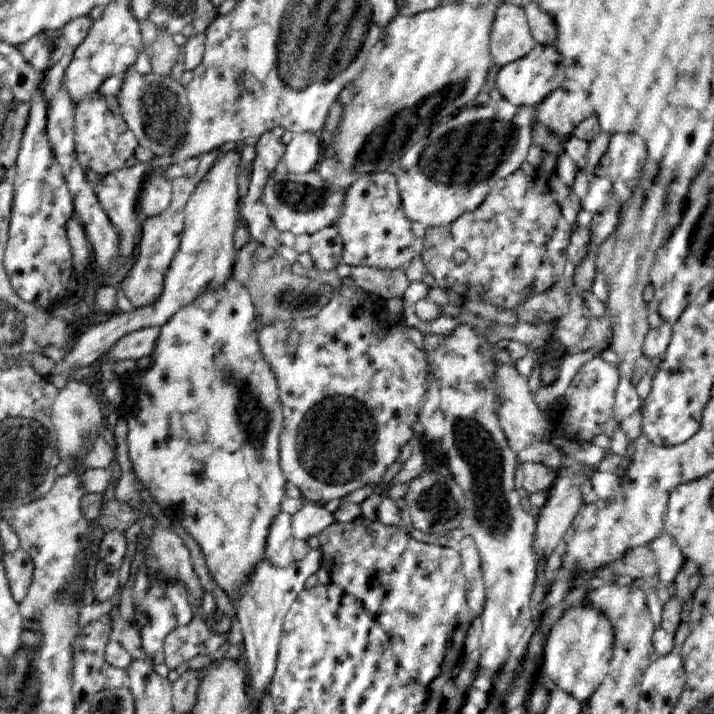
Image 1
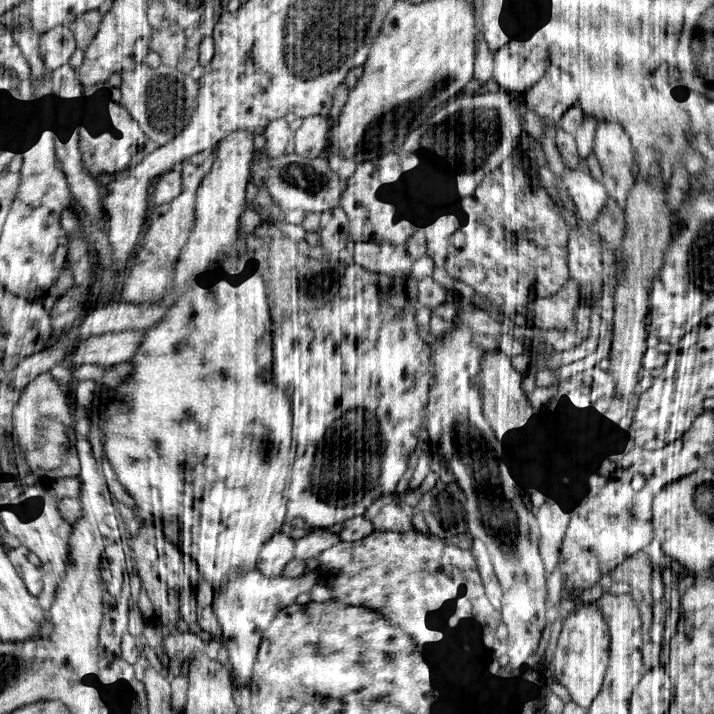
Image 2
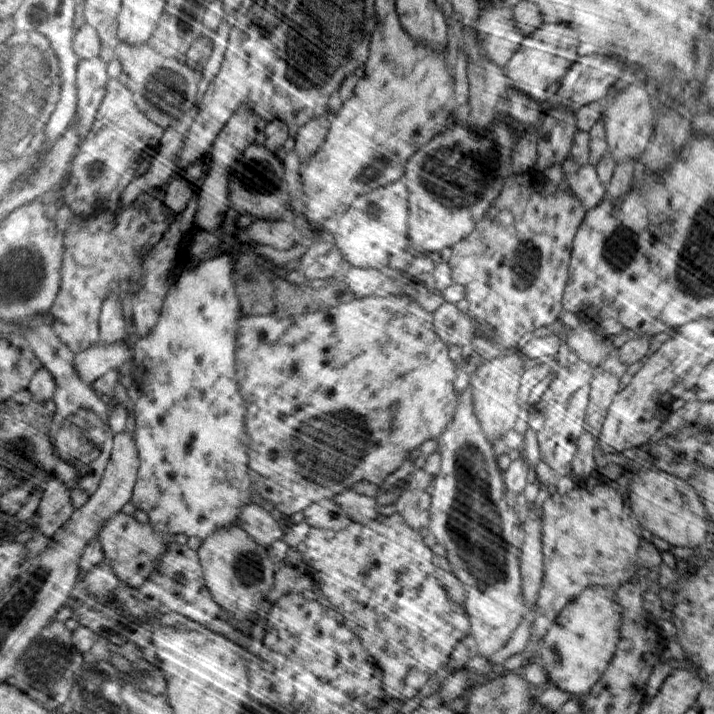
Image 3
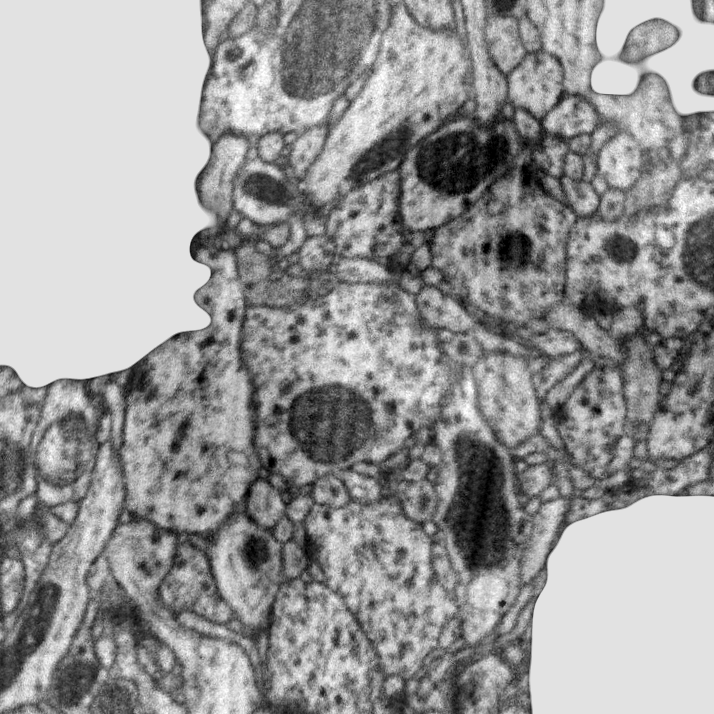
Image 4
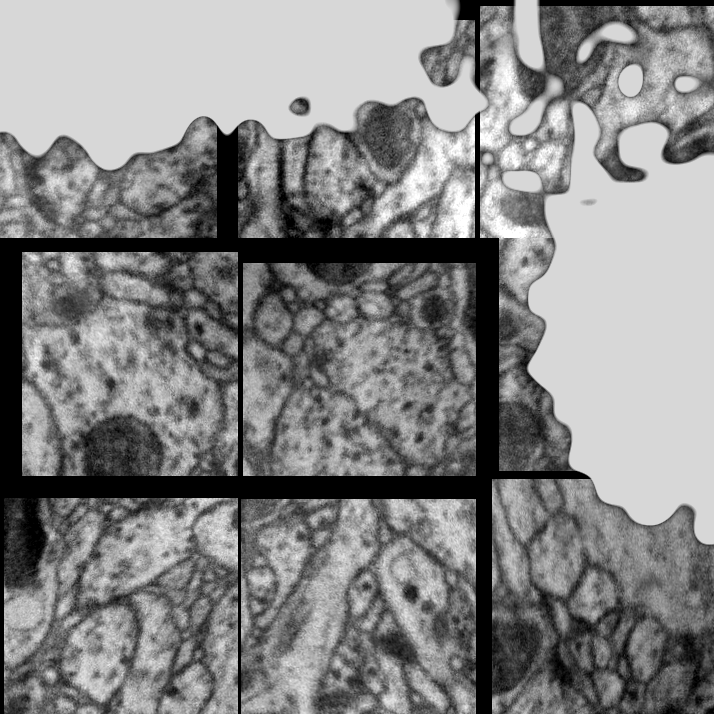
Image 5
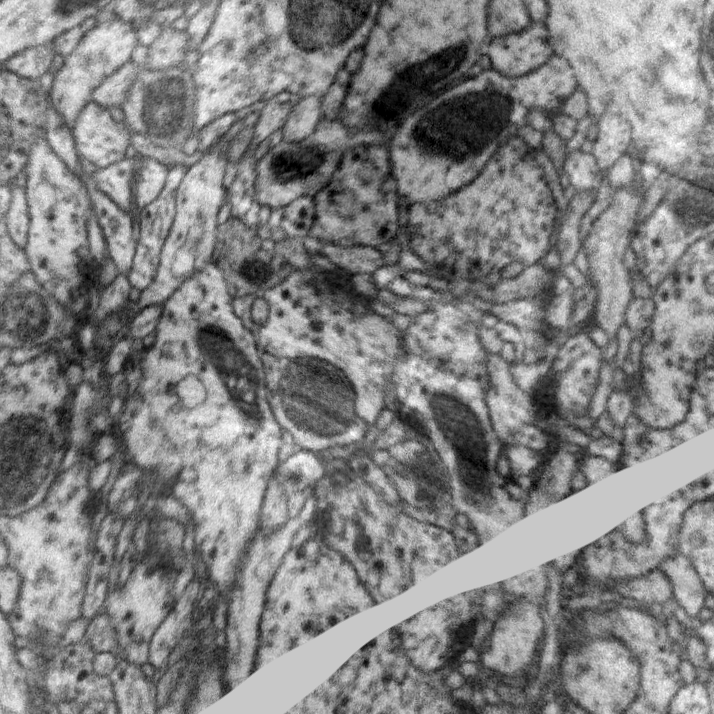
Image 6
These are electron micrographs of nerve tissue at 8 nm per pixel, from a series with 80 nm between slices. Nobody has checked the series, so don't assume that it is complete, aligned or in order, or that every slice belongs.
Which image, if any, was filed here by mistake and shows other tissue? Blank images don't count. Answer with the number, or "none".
none

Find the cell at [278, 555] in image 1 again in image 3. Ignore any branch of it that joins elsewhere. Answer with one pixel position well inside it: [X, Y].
[263, 529]

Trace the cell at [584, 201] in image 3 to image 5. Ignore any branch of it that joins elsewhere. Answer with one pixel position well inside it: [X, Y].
[609, 686]

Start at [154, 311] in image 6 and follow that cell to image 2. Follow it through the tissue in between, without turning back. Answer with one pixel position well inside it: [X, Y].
[108, 349]

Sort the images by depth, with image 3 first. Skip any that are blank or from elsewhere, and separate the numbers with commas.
3, 4, 5, 2, 1, 6

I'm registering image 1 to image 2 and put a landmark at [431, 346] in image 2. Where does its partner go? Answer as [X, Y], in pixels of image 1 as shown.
[430, 356]

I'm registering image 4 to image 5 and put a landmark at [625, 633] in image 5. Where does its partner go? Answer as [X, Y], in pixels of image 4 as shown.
[599, 151]

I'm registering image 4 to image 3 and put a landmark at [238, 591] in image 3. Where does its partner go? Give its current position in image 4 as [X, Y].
[243, 581]

